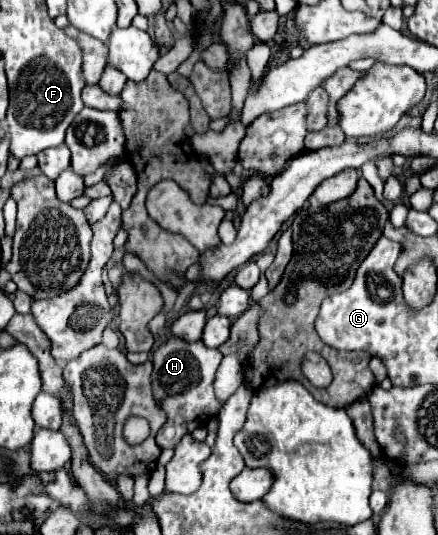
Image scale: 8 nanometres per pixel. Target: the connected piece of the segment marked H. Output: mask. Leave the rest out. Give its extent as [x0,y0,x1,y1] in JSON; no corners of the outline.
[152,337,224,449]

